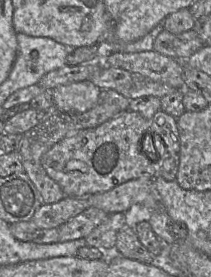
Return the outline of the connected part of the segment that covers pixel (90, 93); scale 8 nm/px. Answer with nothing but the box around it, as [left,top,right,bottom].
[50,80,101,113]

